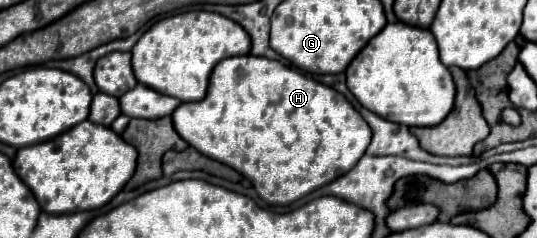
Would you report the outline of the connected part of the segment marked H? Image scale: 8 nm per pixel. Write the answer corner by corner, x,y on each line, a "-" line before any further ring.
233,56
219,62
211,74
207,96
199,102
183,102
171,118
177,134
189,146
247,176
257,194
275,206
291,204
351,170
371,140
371,128
343,94
275,60
255,56

